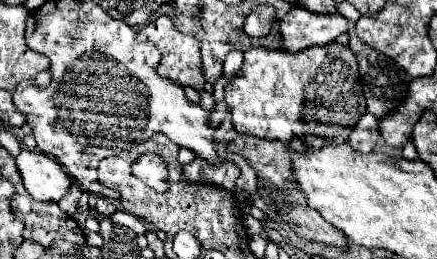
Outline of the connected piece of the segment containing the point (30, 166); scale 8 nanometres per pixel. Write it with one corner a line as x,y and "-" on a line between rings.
24,148
16,158
16,168
26,192
40,202
58,202
72,184
72,178
62,166
42,152
30,152

